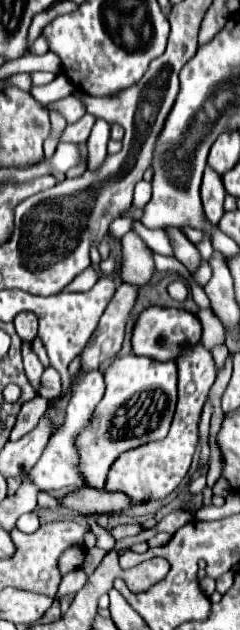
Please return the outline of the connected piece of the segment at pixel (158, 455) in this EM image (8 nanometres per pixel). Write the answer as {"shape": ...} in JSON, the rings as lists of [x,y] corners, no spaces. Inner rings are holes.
{"shape":[[[201,342],[185,348],[185,352],[181,352],[177,356],[175,364],[177,364],[177,374],[179,374],[179,384],[177,384],[179,400],[177,400],[177,412],[173,416],[173,424],[171,424],[167,438],[163,438],[161,442],[147,442],[145,446],[137,446],[129,452],[123,452],[113,462],[111,470],[107,474],[105,490],[107,492],[123,492],[129,498],[131,506],[167,498],[189,472],[193,454],[197,450],[199,416],[201,416],[201,408],[207,400],[207,394],[215,382],[217,366],[213,362],[211,352]]]}

